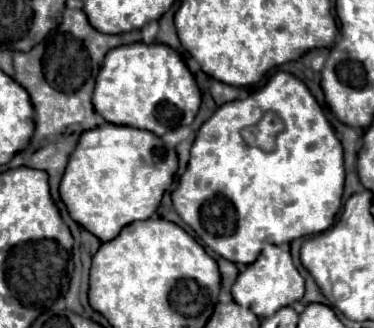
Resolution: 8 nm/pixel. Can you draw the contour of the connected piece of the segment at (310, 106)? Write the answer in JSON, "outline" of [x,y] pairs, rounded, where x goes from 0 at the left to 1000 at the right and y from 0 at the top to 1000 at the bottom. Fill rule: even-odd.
{"outline":[[[743,216],[706,265],[658,302],[615,308],[583,326],[578,345],[535,387],[508,460],[503,515],[481,540],[476,570],[460,582],[460,619],[471,649],[519,698],[545,747],[620,802],[636,796],[663,808],[684,796],[711,741],[754,747],[888,692],[914,631],[920,549],[917,451],[861,326],[797,235]],[[706,338],[738,338],[765,381],[765,399],[738,418],[738,460],[727,466],[663,448],[642,418],[642,393],[695,369]]]}

